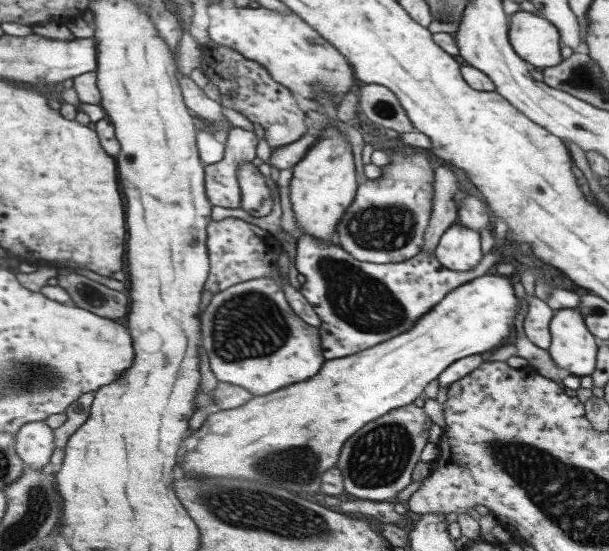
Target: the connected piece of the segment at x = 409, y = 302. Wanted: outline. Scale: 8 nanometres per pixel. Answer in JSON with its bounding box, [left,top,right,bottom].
[295,231,497,358]

